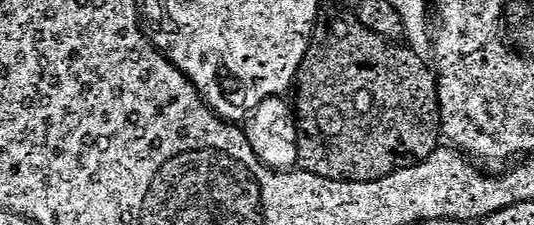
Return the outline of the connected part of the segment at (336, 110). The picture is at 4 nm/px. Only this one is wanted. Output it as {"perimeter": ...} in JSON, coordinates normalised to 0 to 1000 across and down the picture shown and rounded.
{"perimeter":[[[655,80],[639,124],[629,93],[597,98],[588,120],[588,147],[577,204],[577,240],[569,240],[569,276],[558,316],[554,409],[558,391],[558,462],[554,458],[554,547],[558,556],[558,724],[556,742],[569,764],[582,764],[599,791],[624,800],[650,800],[652,809],[689,809],[710,800],[734,773],[745,747],[762,747],[798,711],[818,676],[824,653],[824,591],[828,582],[828,511],[820,467],[820,364],[815,324],[801,298],[800,271],[772,227],[758,191],[721,178],[712,151],[682,116],[676,89]]]}

